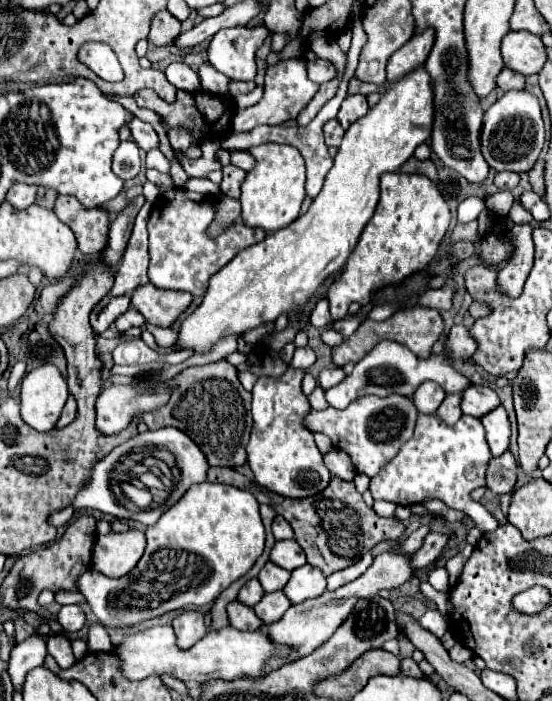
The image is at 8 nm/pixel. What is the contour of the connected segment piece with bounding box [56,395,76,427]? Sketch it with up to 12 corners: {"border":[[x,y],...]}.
{"border":[[70,395],[56,427],[66,427],[76,417],[76,399]]}

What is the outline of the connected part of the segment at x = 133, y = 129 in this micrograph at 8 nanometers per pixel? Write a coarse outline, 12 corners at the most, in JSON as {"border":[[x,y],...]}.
{"border":[[132,117],[128,127],[134,143],[150,151],[158,135],[148,123]]}

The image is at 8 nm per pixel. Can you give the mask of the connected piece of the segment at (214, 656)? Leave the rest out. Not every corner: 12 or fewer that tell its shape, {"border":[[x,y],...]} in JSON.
{"border":[[172,627],[114,645],[128,681],[258,679],[272,653],[264,629],[232,627],[176,649]]}

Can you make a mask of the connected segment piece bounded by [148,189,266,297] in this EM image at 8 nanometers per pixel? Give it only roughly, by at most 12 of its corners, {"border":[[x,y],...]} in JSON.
{"border":[[186,189],[150,213],[150,283],[202,297],[266,237],[242,221],[208,235],[216,205]]}

